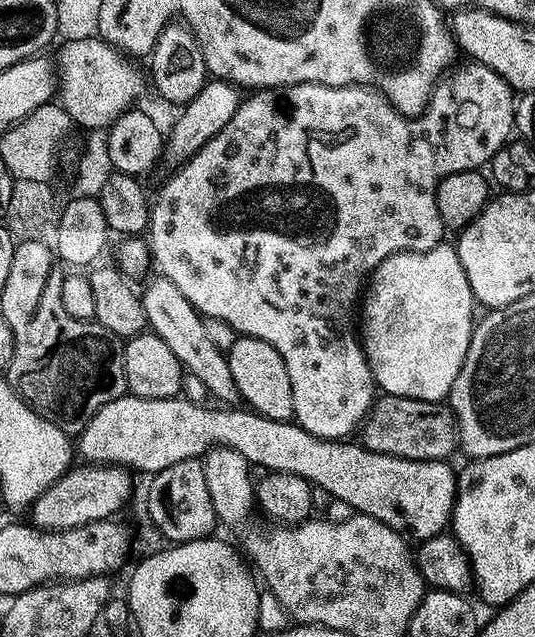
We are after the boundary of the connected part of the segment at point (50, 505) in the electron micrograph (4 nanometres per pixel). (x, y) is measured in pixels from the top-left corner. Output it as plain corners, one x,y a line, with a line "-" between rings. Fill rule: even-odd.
79,465
64,472
64,475
50,489
32,502
30,508
31,526
39,527
42,531
65,531
81,527
94,521
112,519
115,511
124,507
124,502
132,495
131,470
115,465

